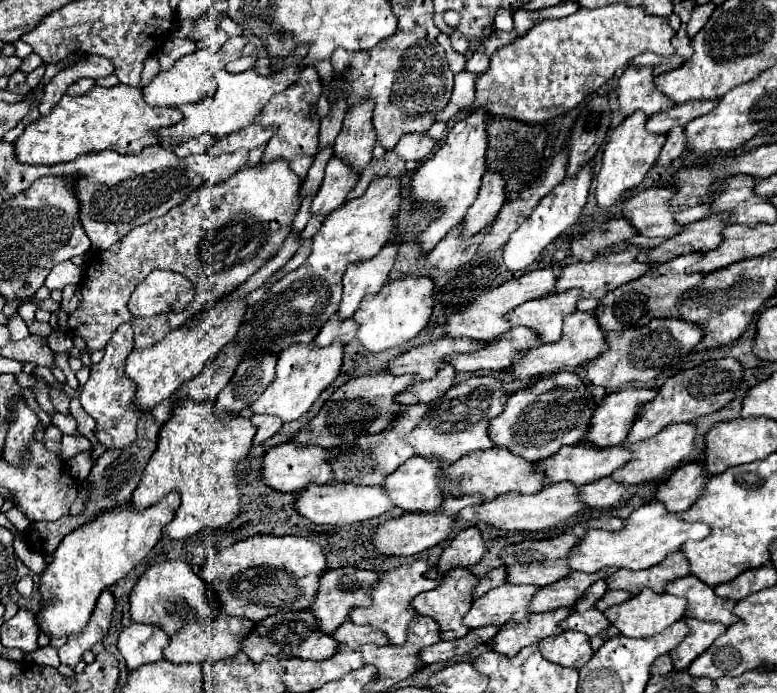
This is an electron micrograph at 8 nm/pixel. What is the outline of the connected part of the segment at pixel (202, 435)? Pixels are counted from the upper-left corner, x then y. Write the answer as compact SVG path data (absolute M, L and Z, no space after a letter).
M182 400L174 408L174 416L160 430L158 448L152 454L138 488L132 494L132 506L136 510L144 510L156 504L158 500L162 500L164 496L168 496L170 492L178 492L182 504L168 526L166 538L170 540L186 540L196 532L200 532L202 528L222 528L230 524L240 514L240 480L236 478L236 468L240 460L248 456L254 434L256 434L256 428L250 424L248 418L234 416L230 422L220 424L220 420L214 414L214 402L194 404L190 400Z

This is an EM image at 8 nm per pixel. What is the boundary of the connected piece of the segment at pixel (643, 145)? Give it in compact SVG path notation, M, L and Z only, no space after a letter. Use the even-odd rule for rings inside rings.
M634 112L620 126L616 126L612 130L612 136L606 142L606 148L604 148L604 154L602 154L600 172L596 176L596 202L598 202L600 212L606 212L628 190L636 188L644 180L644 176L652 168L652 164L656 162L656 156L660 154L660 150L664 146L666 134L650 134L650 132L646 132L646 128L644 128L646 120L648 118L644 116L644 112Z

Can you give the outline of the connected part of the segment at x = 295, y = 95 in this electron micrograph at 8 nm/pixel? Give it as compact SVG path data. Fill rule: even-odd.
M304 68L300 78L286 88L286 92L276 94L262 110L262 114L258 116L258 124L262 126L276 126L276 134L272 136L272 140L266 144L264 156L262 156L262 164L282 158L288 162L290 170L304 180L308 168L314 162L314 156L318 152L318 126L320 120L316 116L316 102L320 98L322 86L320 86L320 78L316 74L314 68Z

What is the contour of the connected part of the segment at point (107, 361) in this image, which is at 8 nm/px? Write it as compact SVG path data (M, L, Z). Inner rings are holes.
M124 324L108 340L102 362L92 364L90 380L84 384L80 394L82 408L96 418L96 436L102 438L102 445L106 450L126 448L136 438L136 422L140 418L140 412L132 412L130 408L130 402L134 398L132 392L136 388L132 386L130 378L124 372L124 360L128 358L130 350L132 350L132 326ZM96 410L102 410L102 412L96 412Z

